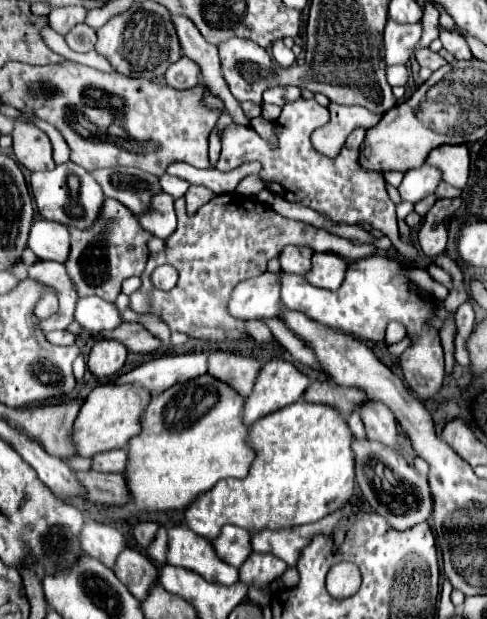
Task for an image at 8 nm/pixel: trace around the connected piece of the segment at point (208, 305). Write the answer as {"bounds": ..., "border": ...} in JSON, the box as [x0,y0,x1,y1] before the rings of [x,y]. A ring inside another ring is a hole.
{"bounds":[129,193,377,341],"border":[[[227,193],[217,195],[203,205],[193,217],[185,213],[185,199],[175,201],[179,225],[173,235],[165,239],[165,249],[149,253],[147,267],[141,275],[141,287],[129,297],[129,309],[135,313],[151,313],[169,325],[171,331],[185,333],[189,337],[205,341],[223,341],[245,337],[243,321],[233,319],[227,313],[227,297],[231,289],[249,277],[265,273],[267,261],[279,255],[285,245],[307,245],[315,251],[337,253],[343,259],[363,259],[377,253],[373,245],[355,245],[349,239],[317,229],[309,223],[281,217],[263,203],[253,203],[249,197]],[[169,263],[179,271],[179,281],[171,291],[159,291],[151,285],[151,271],[157,265]]]}

